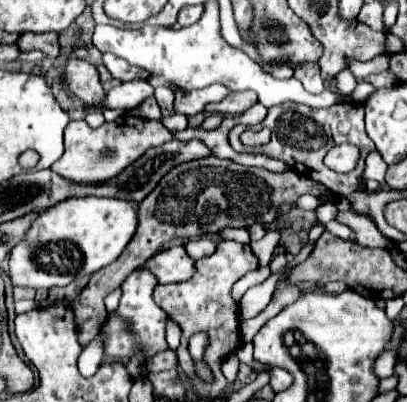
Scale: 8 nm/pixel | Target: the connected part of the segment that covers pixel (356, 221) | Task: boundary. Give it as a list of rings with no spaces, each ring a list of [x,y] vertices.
[[[338,210],[336,222],[354,228],[356,240],[358,240],[362,246],[386,246],[386,248],[390,248],[390,240],[388,240],[384,234],[380,234],[378,228],[374,226],[374,222],[368,220],[366,216],[358,216],[358,214],[354,214],[354,212]]]

